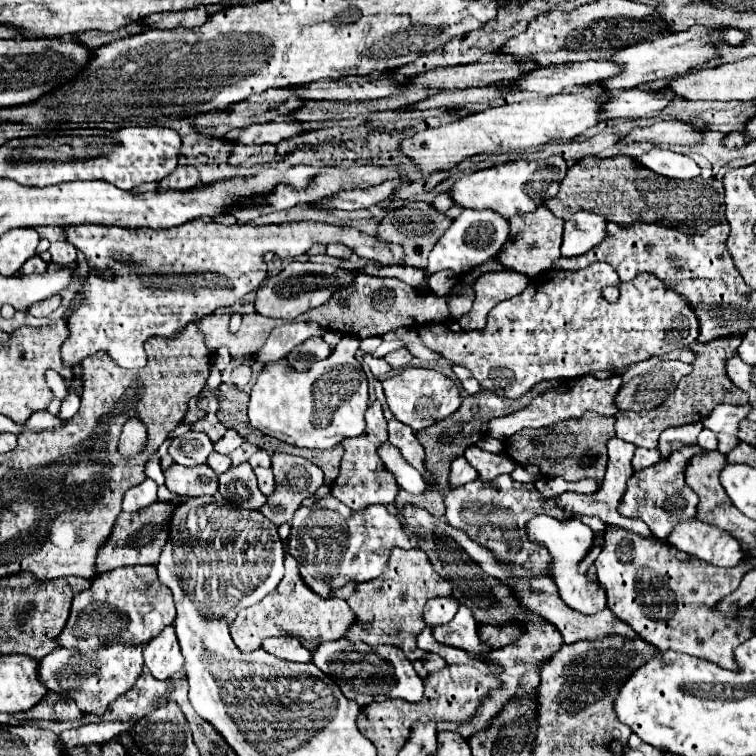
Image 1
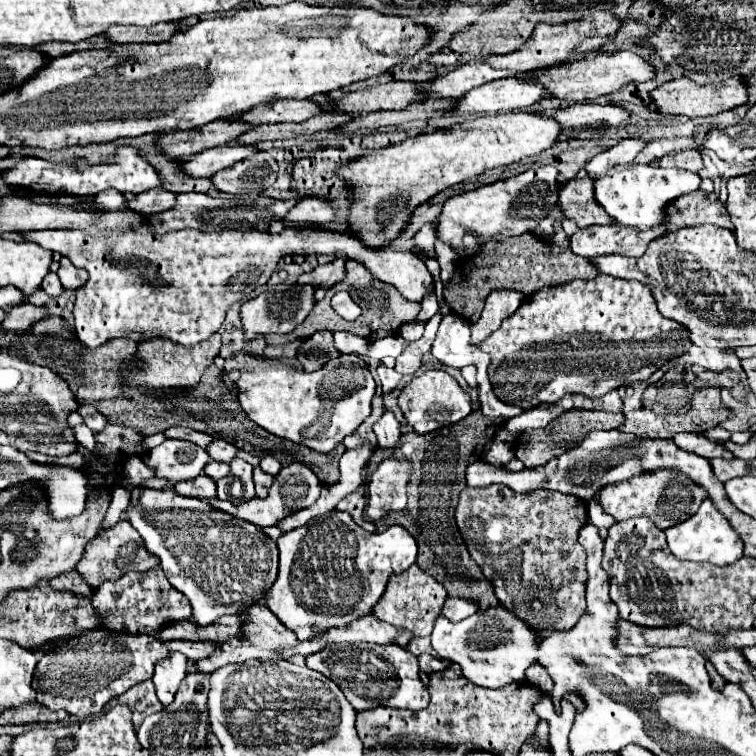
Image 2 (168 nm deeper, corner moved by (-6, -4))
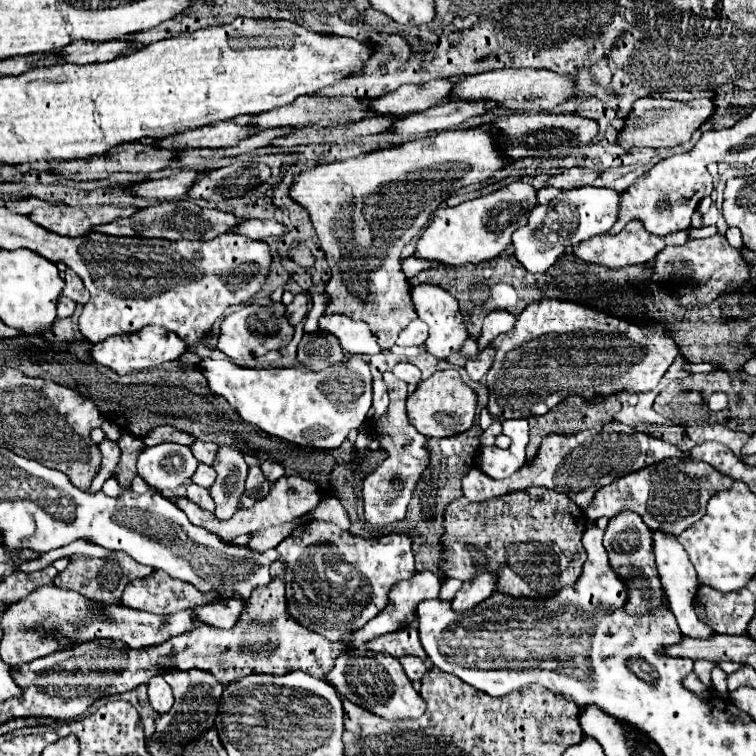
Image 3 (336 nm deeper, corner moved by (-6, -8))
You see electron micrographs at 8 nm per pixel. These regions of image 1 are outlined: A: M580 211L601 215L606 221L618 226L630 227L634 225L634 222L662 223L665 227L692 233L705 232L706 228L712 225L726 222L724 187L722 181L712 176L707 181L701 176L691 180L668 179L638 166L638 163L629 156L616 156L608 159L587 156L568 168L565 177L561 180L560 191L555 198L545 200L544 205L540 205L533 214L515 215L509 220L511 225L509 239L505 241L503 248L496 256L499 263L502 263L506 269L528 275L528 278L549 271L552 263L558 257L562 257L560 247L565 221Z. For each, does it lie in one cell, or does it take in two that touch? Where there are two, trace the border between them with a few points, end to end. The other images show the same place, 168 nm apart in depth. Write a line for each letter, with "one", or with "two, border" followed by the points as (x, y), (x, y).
A: two, border (543, 205), (556, 216), (565, 220)

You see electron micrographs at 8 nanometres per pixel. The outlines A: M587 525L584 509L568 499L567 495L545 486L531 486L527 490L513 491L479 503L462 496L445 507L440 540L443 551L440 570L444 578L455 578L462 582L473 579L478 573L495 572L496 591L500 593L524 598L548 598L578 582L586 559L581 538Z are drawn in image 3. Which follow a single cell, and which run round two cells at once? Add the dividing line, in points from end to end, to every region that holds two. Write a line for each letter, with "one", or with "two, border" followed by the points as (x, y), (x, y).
A: one

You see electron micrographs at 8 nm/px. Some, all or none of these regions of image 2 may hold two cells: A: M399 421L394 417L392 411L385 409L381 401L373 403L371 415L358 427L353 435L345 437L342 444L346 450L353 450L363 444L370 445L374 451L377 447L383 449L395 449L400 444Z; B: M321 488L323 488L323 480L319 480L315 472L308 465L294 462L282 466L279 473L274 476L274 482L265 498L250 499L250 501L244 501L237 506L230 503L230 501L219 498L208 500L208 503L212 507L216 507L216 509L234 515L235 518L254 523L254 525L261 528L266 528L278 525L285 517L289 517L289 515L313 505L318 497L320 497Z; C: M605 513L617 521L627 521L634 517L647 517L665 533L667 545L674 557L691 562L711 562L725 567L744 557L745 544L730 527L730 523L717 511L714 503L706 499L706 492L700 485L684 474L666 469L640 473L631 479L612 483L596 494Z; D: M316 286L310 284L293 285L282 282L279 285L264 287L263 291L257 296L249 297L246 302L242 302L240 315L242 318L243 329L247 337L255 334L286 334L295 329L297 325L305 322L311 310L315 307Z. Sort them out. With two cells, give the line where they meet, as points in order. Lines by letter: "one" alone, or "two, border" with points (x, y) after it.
A: two, border (384, 408), (382, 414), (372, 427), (378, 446)
B: one
C: two, border (705, 497), (694, 514), (663, 531)
D: one

